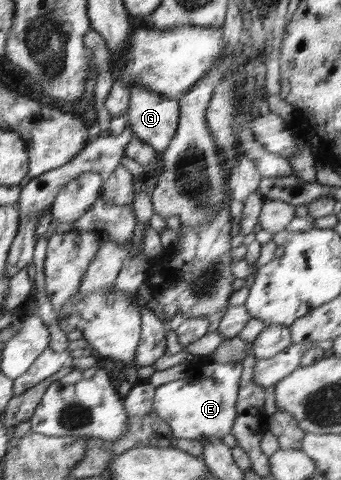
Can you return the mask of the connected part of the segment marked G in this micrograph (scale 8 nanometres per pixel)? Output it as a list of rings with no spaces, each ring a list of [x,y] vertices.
[[[129,82],[128,89],[131,91],[128,105],[129,130],[133,131],[133,137],[149,144],[154,150],[162,153],[173,141],[177,131],[177,117],[180,117],[177,99],[168,98],[160,93],[153,93],[149,88],[135,82]]]

